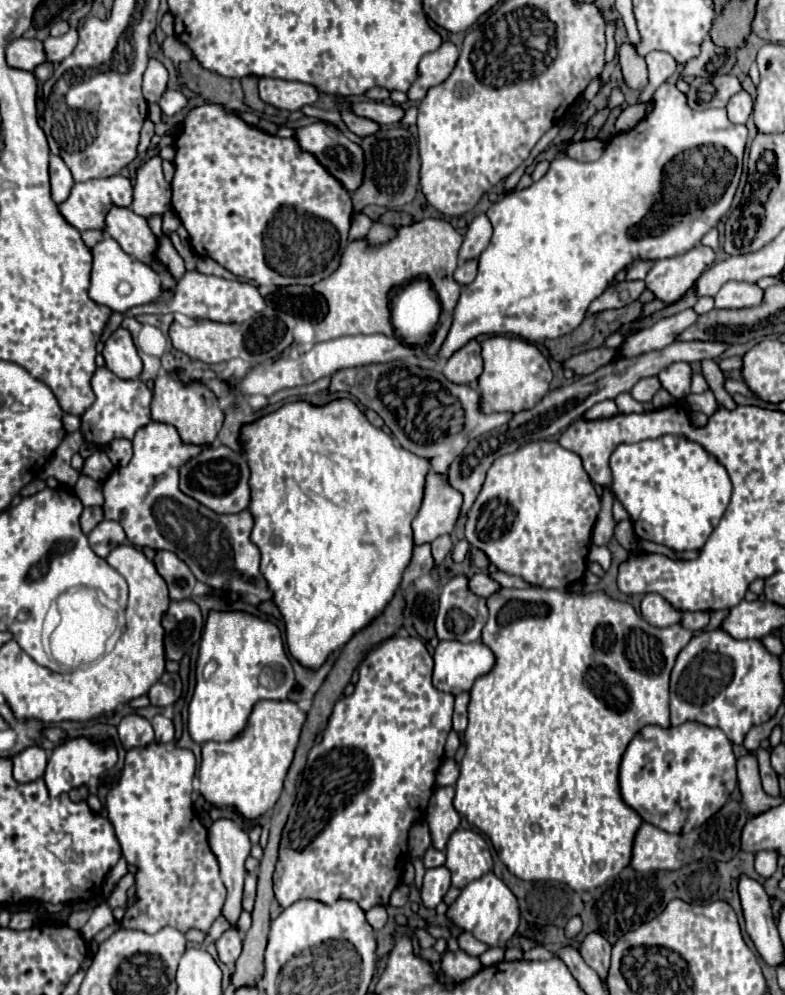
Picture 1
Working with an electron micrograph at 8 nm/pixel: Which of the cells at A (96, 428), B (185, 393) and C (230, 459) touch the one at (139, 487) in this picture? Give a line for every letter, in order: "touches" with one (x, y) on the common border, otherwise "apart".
A: touches (139, 429)
B: touches (177, 433)
C: touches (197, 500)

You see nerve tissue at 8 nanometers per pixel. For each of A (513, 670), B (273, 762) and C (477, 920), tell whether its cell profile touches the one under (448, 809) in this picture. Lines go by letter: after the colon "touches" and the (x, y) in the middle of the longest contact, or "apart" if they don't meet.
A: touches (453, 803)
B: apart
C: apart

